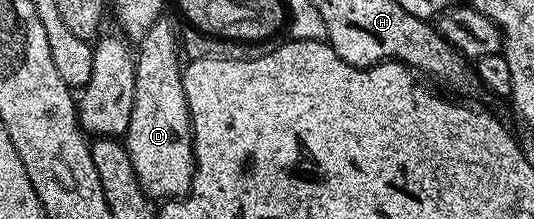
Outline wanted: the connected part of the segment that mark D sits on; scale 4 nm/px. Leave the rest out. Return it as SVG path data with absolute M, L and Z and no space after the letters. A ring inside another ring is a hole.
M161 16L154 24L150 24L146 36L138 39L138 53L135 55L134 112L130 112L128 133L122 138L134 164L134 172L148 197L153 200L175 200L187 194L192 189L192 173L196 170L196 157L192 151L192 121L186 104L182 61L180 62L179 57L181 58L178 53L177 27L172 27L167 22L167 17Z

